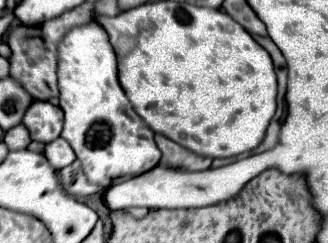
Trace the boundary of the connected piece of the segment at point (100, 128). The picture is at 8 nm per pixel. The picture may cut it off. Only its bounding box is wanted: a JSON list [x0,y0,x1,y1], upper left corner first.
[58,24,160,188]

